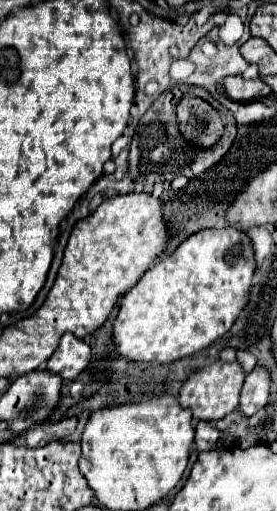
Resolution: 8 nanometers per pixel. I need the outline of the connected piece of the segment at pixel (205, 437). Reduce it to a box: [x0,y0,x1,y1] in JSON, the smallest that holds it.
[194,422,222,452]

